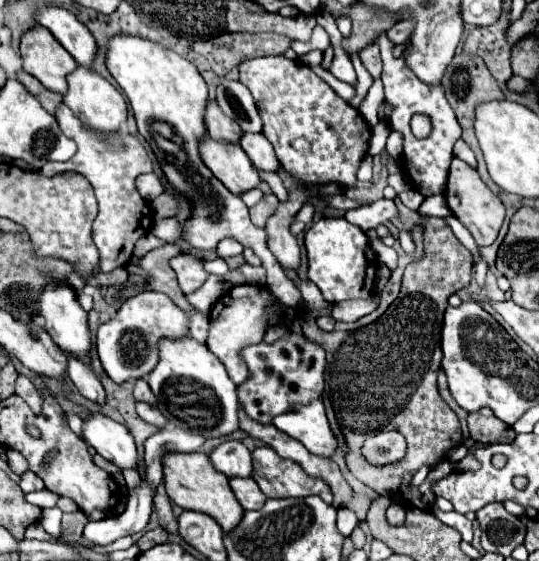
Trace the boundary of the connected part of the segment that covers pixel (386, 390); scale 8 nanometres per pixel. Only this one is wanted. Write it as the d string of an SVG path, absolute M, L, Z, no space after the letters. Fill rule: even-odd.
M424 217L424 257L416 263L410 263L404 269L402 277L402 287L400 295L396 301L388 307L388 311L378 317L374 323L356 329L356 331L322 331L312 315L302 315L302 331L308 339L320 343L326 349L326 395L330 397L336 419L342 425L342 433L348 443L346 451L346 463L350 473L362 481L364 485L372 487L380 495L392 495L398 491L398 487L410 479L414 473L420 471L422 465L434 467L436 463L444 461L448 451L454 447L462 445L462 429L458 415L448 407L446 401L442 401L438 383L436 383L436 373L440 369L440 359L442 359L442 341L440 341L440 331L442 331L442 315L444 309L448 307L448 297L456 293L458 289L466 287L472 279L472 253L454 237L450 227L446 225L444 219L440 217ZM380 431L398 431L404 435L408 443L406 457L400 459L398 463L390 463L386 467L374 467L362 459L362 443L366 435L374 435Z

